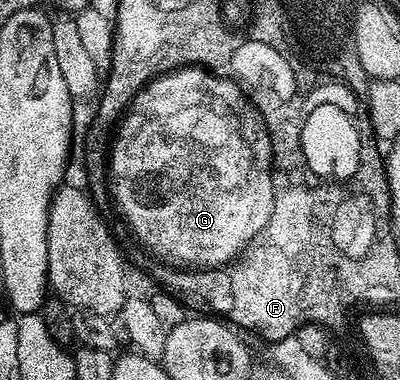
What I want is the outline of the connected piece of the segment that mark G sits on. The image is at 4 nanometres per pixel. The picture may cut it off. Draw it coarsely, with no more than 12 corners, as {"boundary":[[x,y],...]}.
{"boundary":[[207,68],[152,78],[110,197],[149,254],[236,260],[278,204],[265,116]]}

